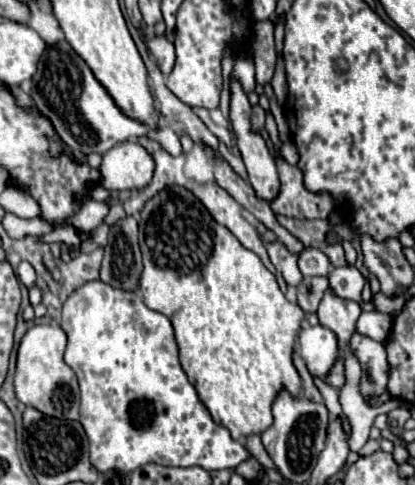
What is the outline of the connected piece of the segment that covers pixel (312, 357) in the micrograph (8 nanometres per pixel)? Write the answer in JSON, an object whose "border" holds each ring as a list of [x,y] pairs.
{"border":[[[321,324],[309,326],[299,332],[299,342],[299,352],[307,364],[309,374],[325,382],[329,372],[333,370],[333,364],[337,364],[339,360],[339,340],[335,332]]]}

